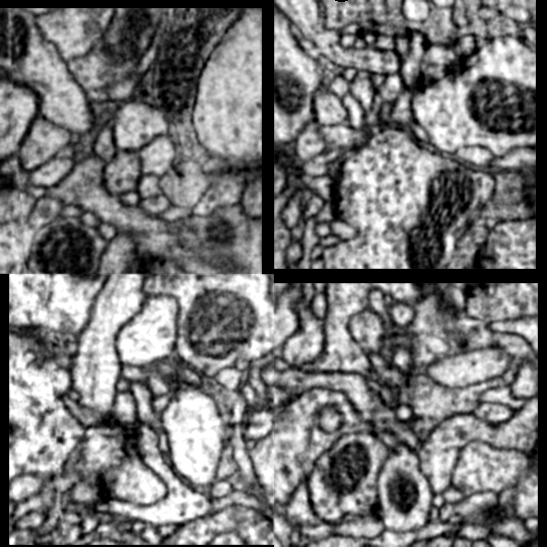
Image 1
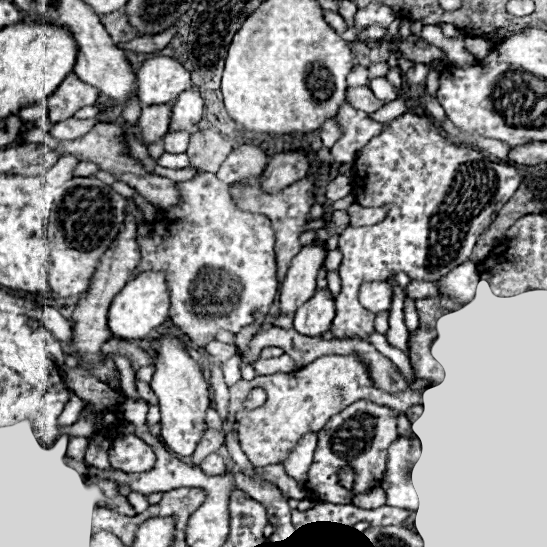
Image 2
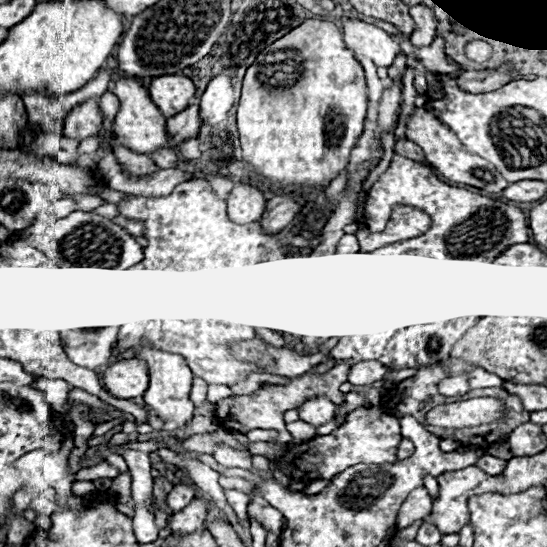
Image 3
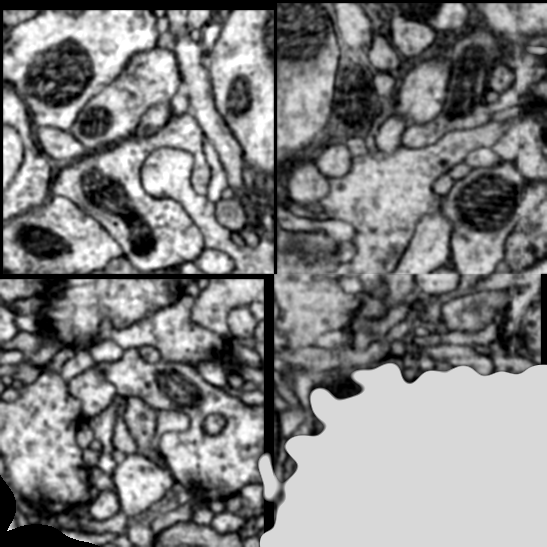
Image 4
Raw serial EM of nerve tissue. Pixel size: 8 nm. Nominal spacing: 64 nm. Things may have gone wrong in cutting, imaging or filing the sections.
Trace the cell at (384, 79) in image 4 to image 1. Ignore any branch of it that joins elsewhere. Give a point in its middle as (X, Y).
(149, 187)

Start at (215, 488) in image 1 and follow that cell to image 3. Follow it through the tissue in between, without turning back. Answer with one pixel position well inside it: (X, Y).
(231, 546)

